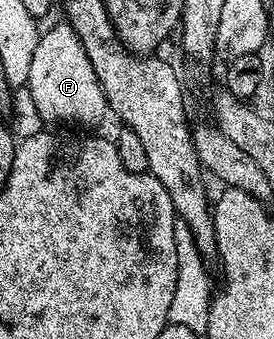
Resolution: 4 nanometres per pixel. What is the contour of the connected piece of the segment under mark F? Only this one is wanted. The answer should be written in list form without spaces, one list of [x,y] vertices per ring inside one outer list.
[[[68,23],[61,24],[52,26],[47,33],[45,30],[36,43],[36,51],[32,55],[32,71],[28,71],[32,103],[36,103],[36,111],[42,116],[43,122],[98,125],[102,116],[108,113],[100,79],[96,79],[96,71],[92,71],[92,63],[88,63],[88,55],[84,55],[84,47],[74,28]]]

